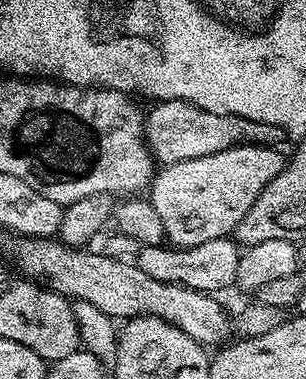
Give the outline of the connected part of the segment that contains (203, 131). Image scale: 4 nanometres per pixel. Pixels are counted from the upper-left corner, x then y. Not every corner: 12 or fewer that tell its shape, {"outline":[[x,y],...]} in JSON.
{"outline":[[152,103],[143,139],[163,166],[239,144],[271,146],[273,124]]}

